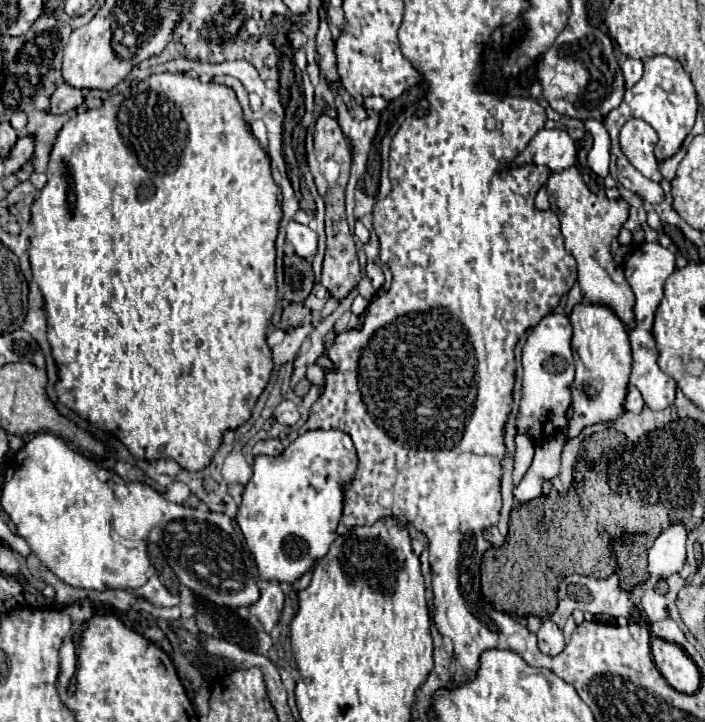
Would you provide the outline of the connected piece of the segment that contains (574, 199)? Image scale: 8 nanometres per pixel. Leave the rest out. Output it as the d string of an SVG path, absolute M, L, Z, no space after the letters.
M576 166L563 172L555 172L547 180L547 192L557 208L561 222L561 232L565 238L565 250L577 260L579 286L585 302L605 304L615 310L615 314L629 326L633 324L633 292L625 284L623 270L615 266L611 256L611 242L617 238L619 230L629 218L629 204L623 198L608 199L606 196L591 194L582 174Z

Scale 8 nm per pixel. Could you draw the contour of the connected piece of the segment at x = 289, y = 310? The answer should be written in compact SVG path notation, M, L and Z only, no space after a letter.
M289 304L283 310L283 316L281 316L281 322L277 324L277 328L285 330L285 332L291 332L297 326L303 326L303 324L311 324L311 310L307 310L305 306Z

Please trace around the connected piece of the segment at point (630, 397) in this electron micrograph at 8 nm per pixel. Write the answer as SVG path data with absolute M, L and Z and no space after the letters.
M629 386L629 392L627 392L627 398L625 398L625 410L631 410L631 412L641 412L643 410L643 398L641 398L641 392L635 388L635 386Z

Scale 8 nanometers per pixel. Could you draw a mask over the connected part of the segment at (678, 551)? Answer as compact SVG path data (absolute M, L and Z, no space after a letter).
M671 524L663 530L655 544L649 548L649 572L667 578L671 574L681 572L685 564L685 544L687 544L687 528L679 524Z

